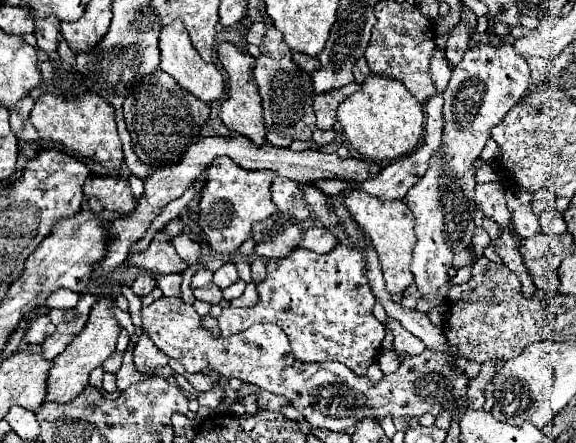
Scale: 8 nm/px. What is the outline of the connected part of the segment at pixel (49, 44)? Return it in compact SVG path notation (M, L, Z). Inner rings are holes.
M46 16L46 18L36 18L36 30L34 36L38 40L38 48L44 52L54 52L58 48L58 42L62 40L60 34L60 20L56 16Z

